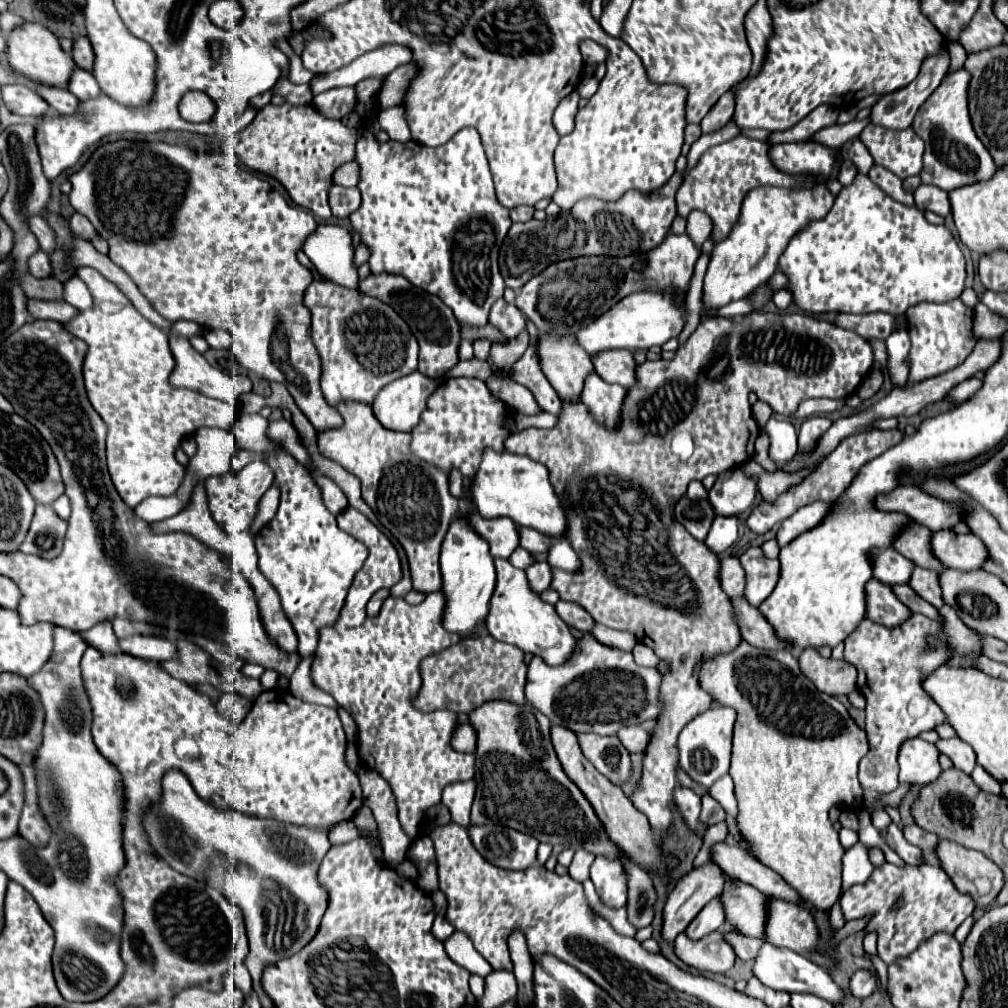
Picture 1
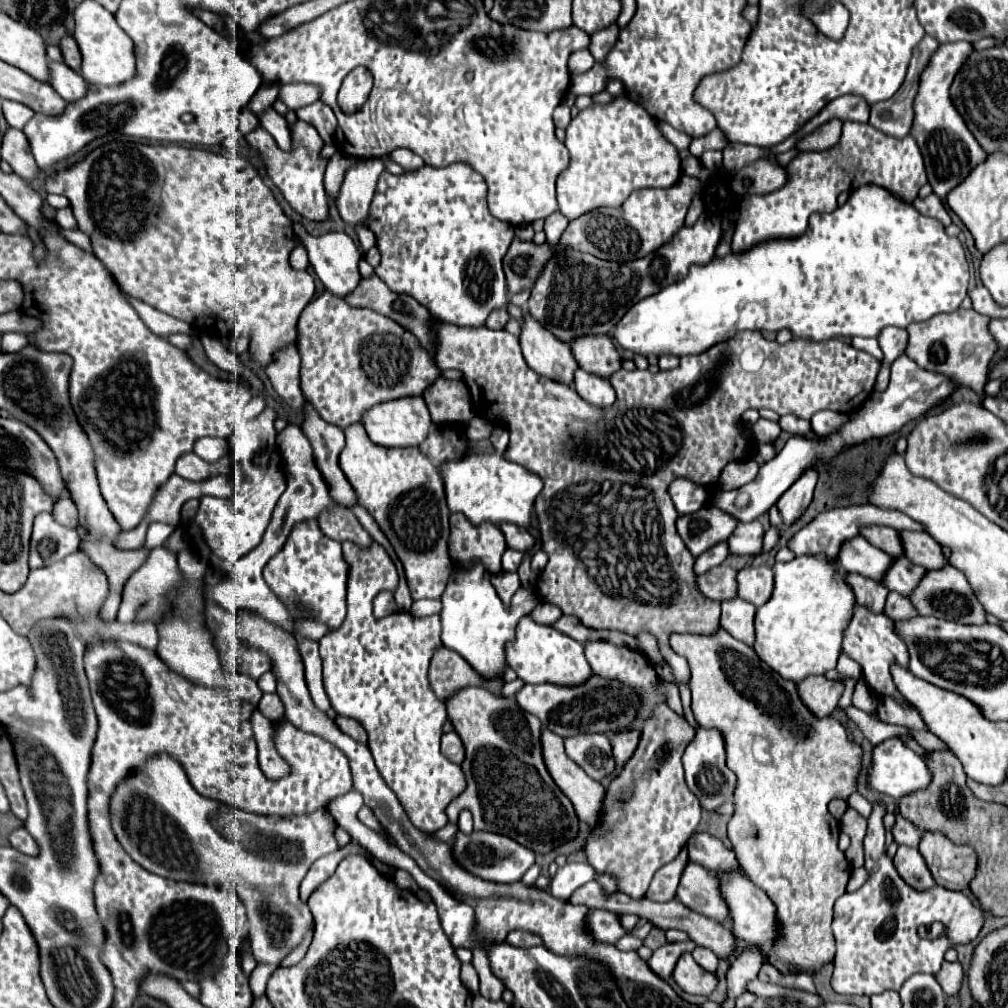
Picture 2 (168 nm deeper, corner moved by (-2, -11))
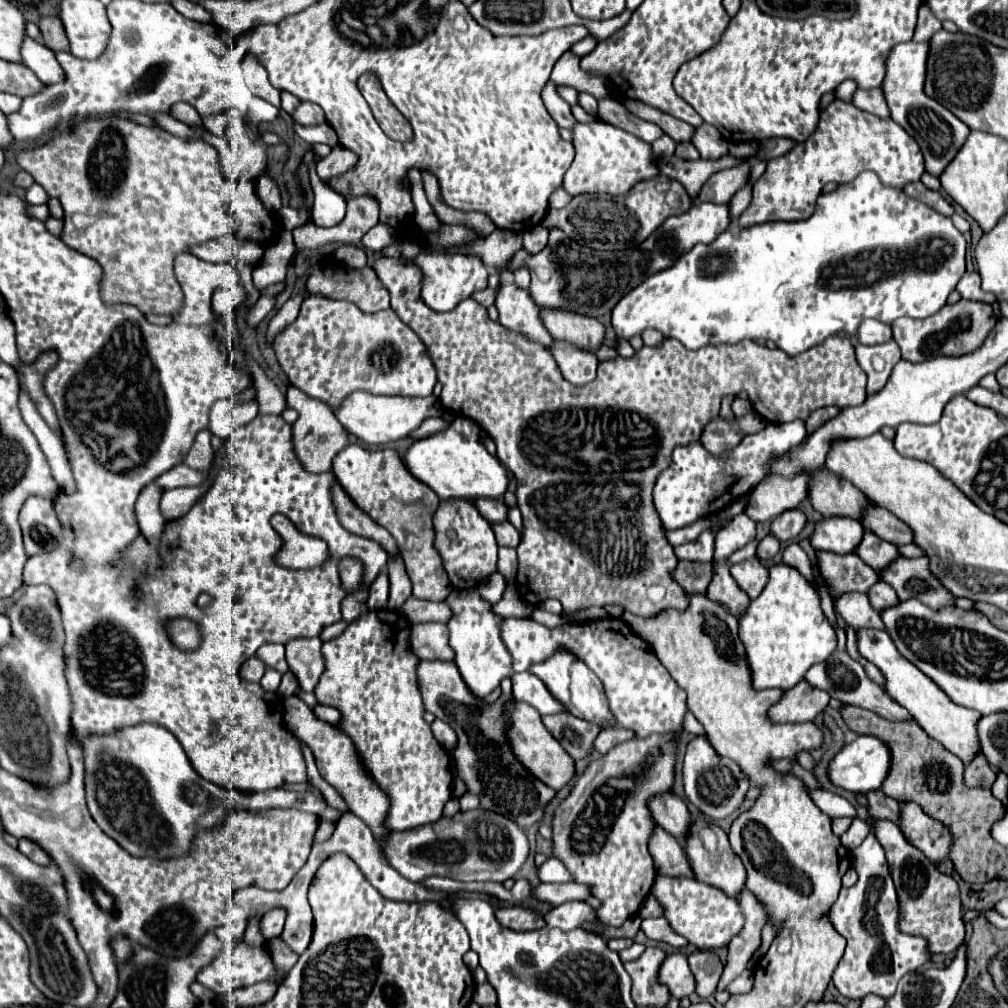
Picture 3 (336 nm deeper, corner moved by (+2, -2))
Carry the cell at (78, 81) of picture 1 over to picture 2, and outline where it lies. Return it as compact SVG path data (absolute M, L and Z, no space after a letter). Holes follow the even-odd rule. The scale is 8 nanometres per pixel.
M49 62L49 76L49 84L67 102L75 102L87 92L87 82L83 80L83 76L67 68L65 62Z

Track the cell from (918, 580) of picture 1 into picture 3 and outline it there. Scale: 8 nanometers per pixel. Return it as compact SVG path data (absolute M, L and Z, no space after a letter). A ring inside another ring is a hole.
M865 533L863 541L857 549L857 555L869 565L873 567L877 573L883 573L887 569L887 565L891 565L893 561L897 561L901 557L899 549L883 539L879 539L875 533Z

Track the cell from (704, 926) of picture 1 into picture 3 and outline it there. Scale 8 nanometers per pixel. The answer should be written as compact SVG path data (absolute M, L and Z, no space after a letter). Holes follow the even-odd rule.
M695 951L689 955L689 967L697 979L699 997L707 999L715 993L717 983L721 979L723 963L719 961L715 951Z

